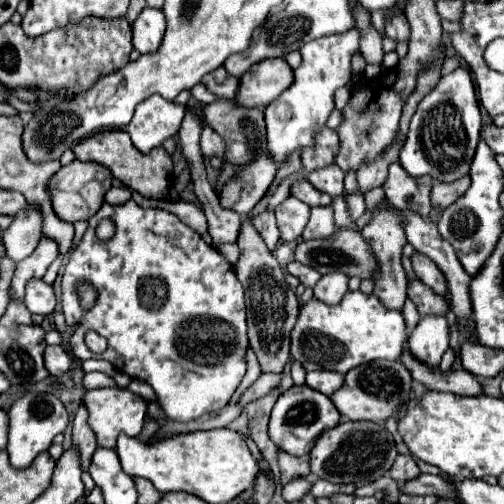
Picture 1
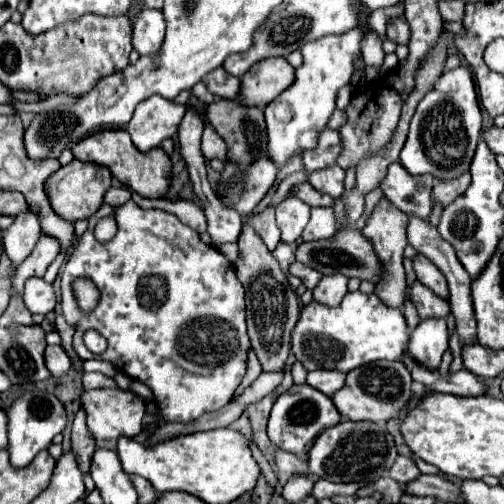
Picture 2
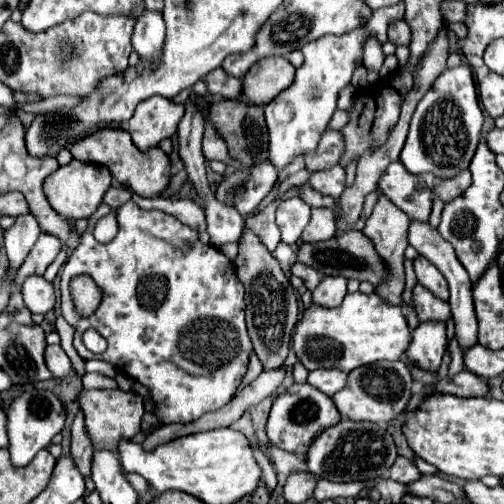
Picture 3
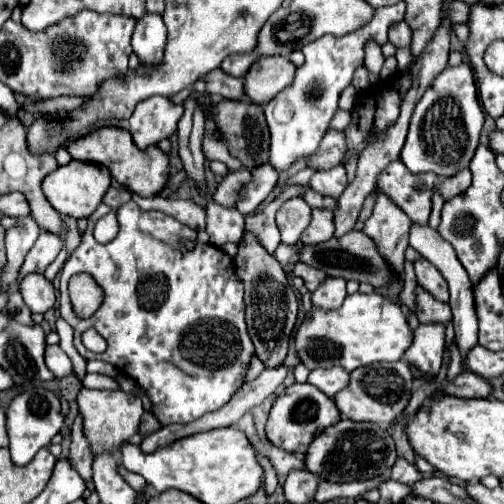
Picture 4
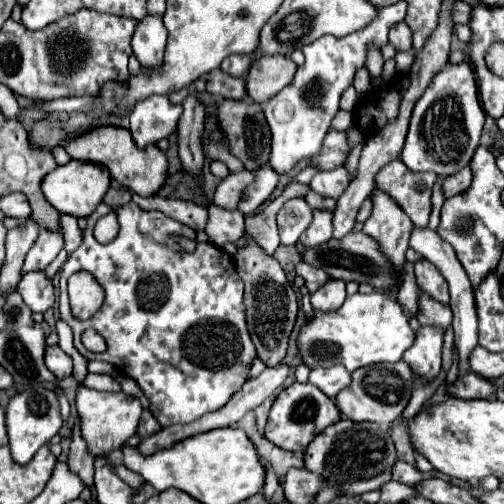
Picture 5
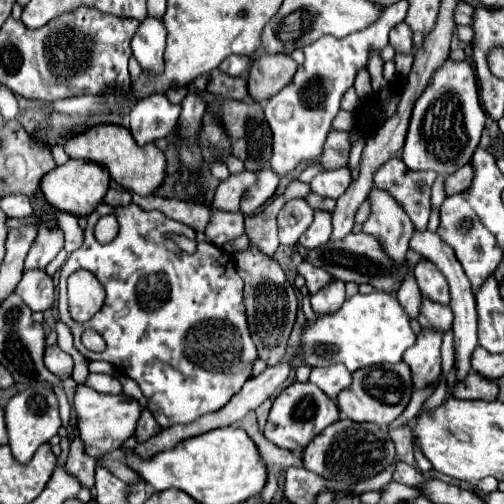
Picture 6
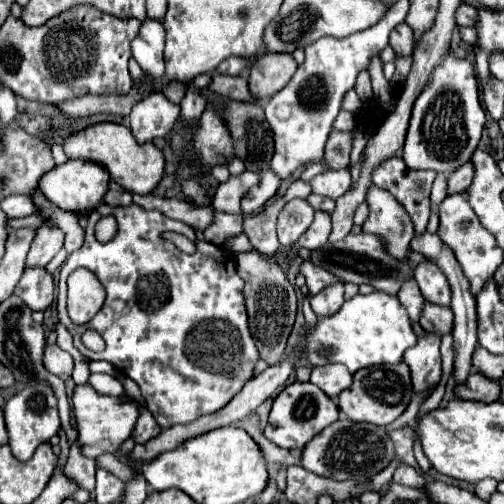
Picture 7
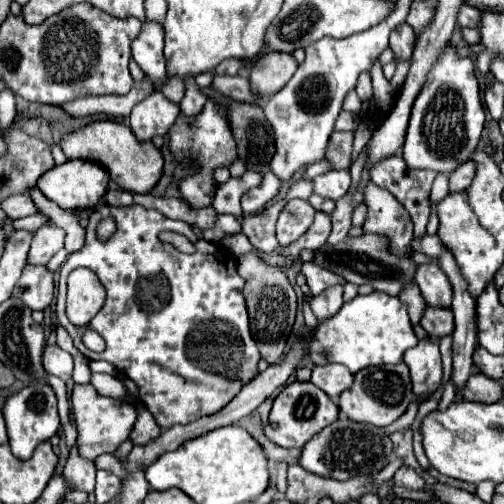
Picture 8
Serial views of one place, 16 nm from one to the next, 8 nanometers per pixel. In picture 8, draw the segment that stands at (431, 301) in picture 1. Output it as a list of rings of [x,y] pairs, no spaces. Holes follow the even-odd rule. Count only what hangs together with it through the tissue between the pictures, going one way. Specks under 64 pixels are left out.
[[[426,304],[420,326],[434,336],[446,336],[454,332],[454,314],[450,308],[432,308]]]

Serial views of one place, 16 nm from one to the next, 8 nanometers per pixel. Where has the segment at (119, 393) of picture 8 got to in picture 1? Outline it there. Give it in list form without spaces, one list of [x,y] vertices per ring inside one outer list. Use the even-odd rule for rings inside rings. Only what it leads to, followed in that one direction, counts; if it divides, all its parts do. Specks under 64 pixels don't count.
[[[90,372],[84,376],[84,386],[86,390],[94,390],[94,388],[112,388],[114,380],[112,376],[104,374],[104,372]]]

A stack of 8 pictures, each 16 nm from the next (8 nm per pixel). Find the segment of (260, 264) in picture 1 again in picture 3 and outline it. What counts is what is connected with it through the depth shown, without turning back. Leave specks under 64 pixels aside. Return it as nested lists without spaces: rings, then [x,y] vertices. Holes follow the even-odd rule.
[[[244,226],[238,246],[240,252],[238,252],[238,262],[234,262],[234,268],[238,280],[246,288],[248,336],[264,370],[278,370],[284,366],[290,348],[290,334],[298,322],[298,300],[278,260],[266,250],[266,246],[250,228]]]

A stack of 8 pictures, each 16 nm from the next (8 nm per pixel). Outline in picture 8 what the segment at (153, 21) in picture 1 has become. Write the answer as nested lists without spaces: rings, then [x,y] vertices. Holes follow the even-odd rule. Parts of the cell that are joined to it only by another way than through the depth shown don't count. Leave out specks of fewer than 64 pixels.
[[[146,20],[140,34],[132,42],[132,56],[144,74],[156,84],[166,80],[166,60],[164,60],[164,28],[158,22]]]

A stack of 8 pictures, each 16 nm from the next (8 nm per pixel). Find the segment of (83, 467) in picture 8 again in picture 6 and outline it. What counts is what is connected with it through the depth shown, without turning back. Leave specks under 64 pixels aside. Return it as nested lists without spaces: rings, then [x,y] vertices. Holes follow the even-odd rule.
[[[74,426],[74,440],[70,444],[70,454],[68,454],[68,462],[66,462],[66,468],[70,474],[78,476],[80,482],[84,482],[82,486],[92,490],[94,488],[94,464],[96,464],[96,458],[92,456],[86,456],[84,452],[84,442],[80,440],[78,436],[78,426]]]

